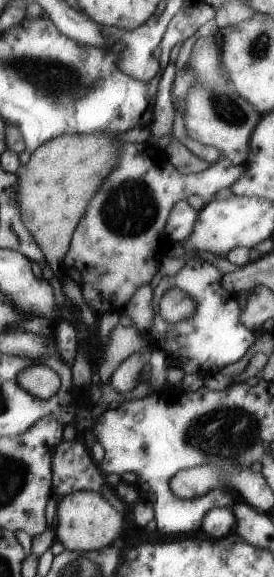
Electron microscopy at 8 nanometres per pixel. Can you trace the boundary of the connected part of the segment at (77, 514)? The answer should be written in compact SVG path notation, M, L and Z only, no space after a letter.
M86 490L70 492L57 500L56 504L55 541L61 542L65 549L84 553L105 549L123 540L123 514L118 513L101 493Z

